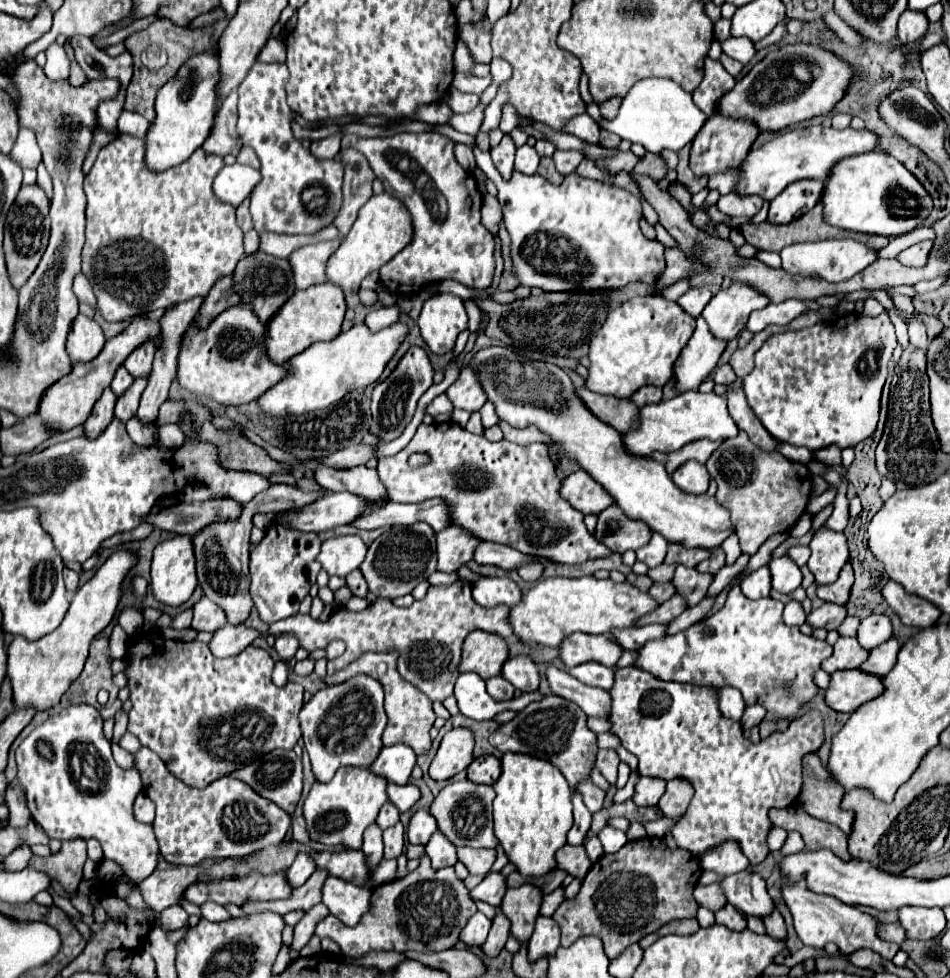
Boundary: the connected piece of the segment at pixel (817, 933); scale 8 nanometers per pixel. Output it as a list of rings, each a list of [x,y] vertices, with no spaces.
[[[784,881],[782,883],[782,895],[784,895],[784,901],[786,901],[790,913],[792,913],[794,929],[796,929],[796,933],[804,945],[814,947],[814,949],[824,949],[826,943],[836,943],[840,955],[852,955],[858,949],[872,949],[878,955],[882,955],[884,959],[892,959],[896,955],[898,945],[882,941],[876,935],[878,921],[872,919],[870,915],[858,911],[856,907],[840,903],[836,897],[816,895],[806,887],[804,881],[800,881],[796,885],[790,885],[788,881]]]

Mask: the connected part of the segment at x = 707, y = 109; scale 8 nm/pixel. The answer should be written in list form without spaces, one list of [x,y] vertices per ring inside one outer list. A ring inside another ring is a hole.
[[[706,59],[704,71],[706,71],[706,77],[700,83],[700,87],[694,91],[692,97],[694,97],[696,107],[700,107],[706,115],[714,115],[716,107],[718,107],[718,101],[728,91],[732,91],[732,87],[736,85],[736,79],[730,73],[724,71],[720,61]]]

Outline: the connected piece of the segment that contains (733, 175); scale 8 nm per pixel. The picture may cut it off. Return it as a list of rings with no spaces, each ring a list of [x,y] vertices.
[[[726,171],[726,173],[716,173],[708,177],[708,191],[718,191],[720,195],[726,195],[732,191],[732,187],[738,181],[738,171]]]

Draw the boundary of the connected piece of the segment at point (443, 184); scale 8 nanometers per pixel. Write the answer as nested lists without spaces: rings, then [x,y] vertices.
[[[396,133],[392,137],[384,139],[364,139],[358,135],[344,135],[342,147],[354,147],[358,149],[370,163],[374,175],[384,183],[386,193],[400,199],[414,223],[414,239],[412,243],[400,251],[394,259],[390,259],[380,269],[380,281],[392,295],[412,295],[418,293],[424,285],[444,281],[444,279],[456,279],[458,283],[470,287],[470,289],[488,289],[494,279],[494,237],[492,233],[480,223],[480,207],[482,207],[482,195],[476,187],[476,181],[470,173],[466,173],[454,159],[454,143],[440,135],[440,133]]]

